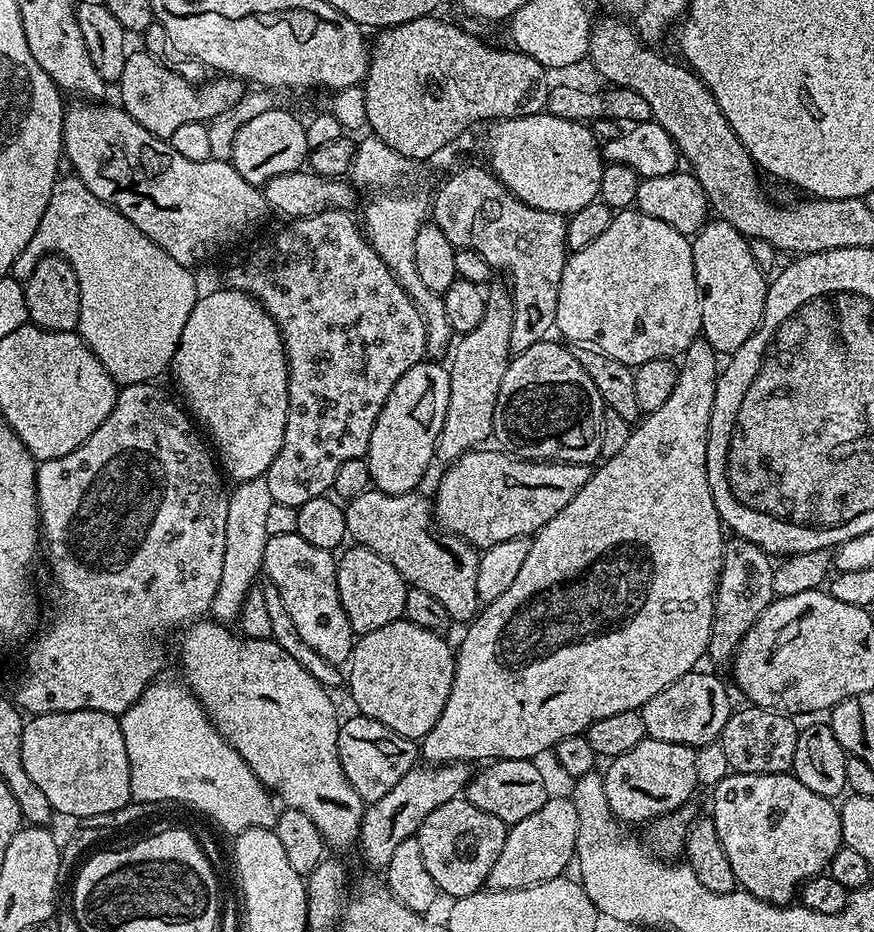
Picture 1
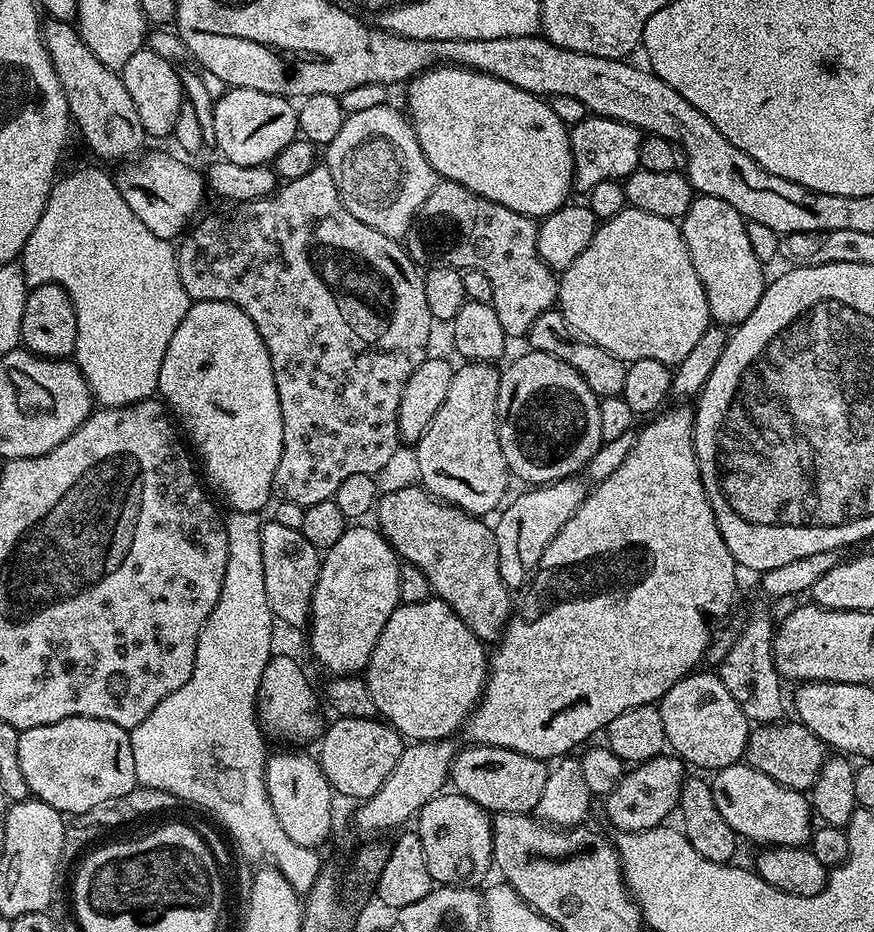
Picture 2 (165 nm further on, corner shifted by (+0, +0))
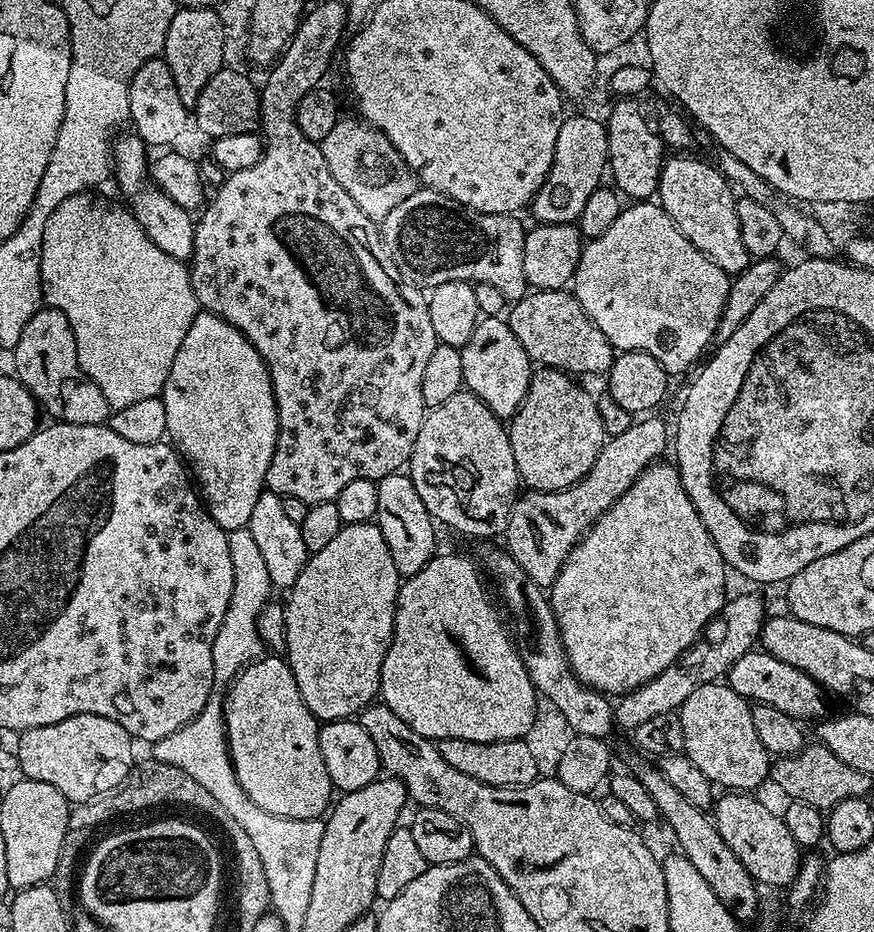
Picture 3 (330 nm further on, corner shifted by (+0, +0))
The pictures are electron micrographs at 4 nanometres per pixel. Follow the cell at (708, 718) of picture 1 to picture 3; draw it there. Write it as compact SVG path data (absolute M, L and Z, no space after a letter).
M700 682L695 685L690 694L690 698L686 698L686 702L678 709L678 715L682 724L682 735L685 739L683 755L690 758L690 762L694 762L694 766L698 766L698 770L702 770L702 774L706 774L706 778L711 780L713 785L719 786L724 790L756 790L763 780L767 781L770 776L770 754L766 750L766 746L762 746L761 740L758 738L758 733L754 730L754 718L752 717L752 708L749 701L740 697L732 688L728 687L724 682Z

